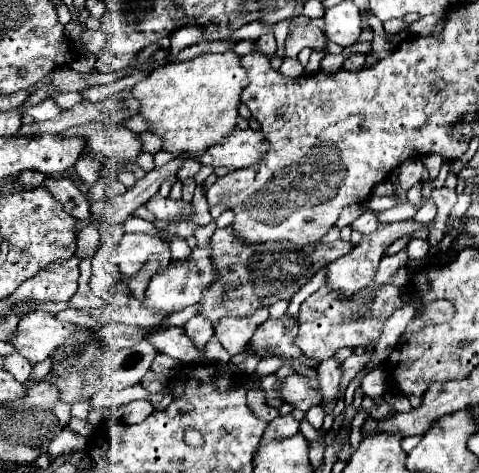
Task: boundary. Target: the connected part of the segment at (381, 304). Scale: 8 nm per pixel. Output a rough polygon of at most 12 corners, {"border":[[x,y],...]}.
{"border":[[328,286],[298,313],[296,345],[308,359],[330,359],[340,347],[376,343],[400,309],[398,287],[374,293],[369,315],[354,295]]}

